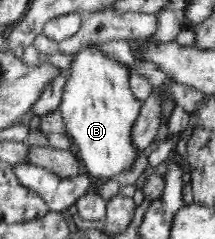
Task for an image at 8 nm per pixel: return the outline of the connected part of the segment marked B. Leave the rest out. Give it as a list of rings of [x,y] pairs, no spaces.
[[[98,46],[81,47],[73,55],[70,63],[70,73],[63,89],[61,103],[58,107],[66,124],[67,133],[73,143],[77,157],[80,159],[81,169],[90,175],[93,181],[107,182],[128,173],[142,151],[132,142],[132,129],[138,119],[141,103],[134,97],[128,83],[128,65],[106,56]]]

